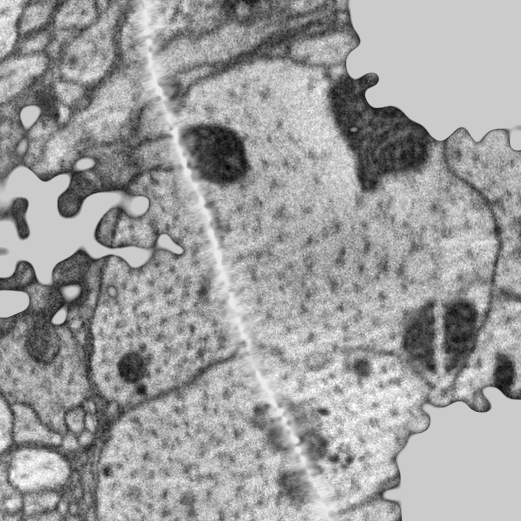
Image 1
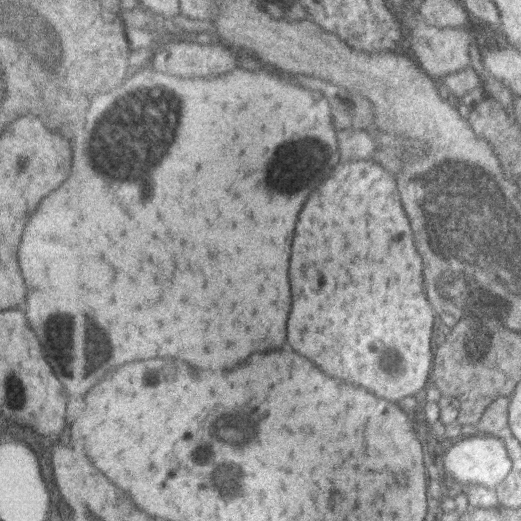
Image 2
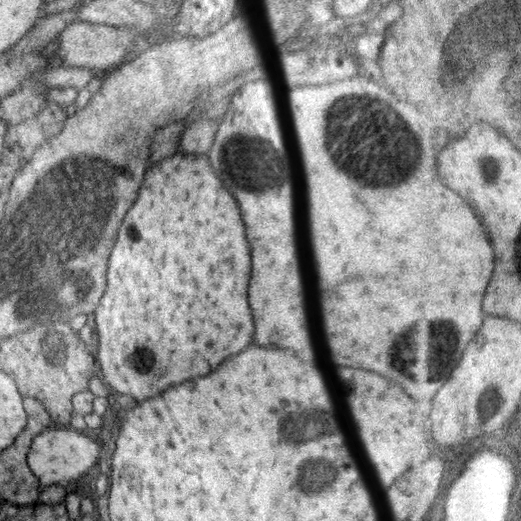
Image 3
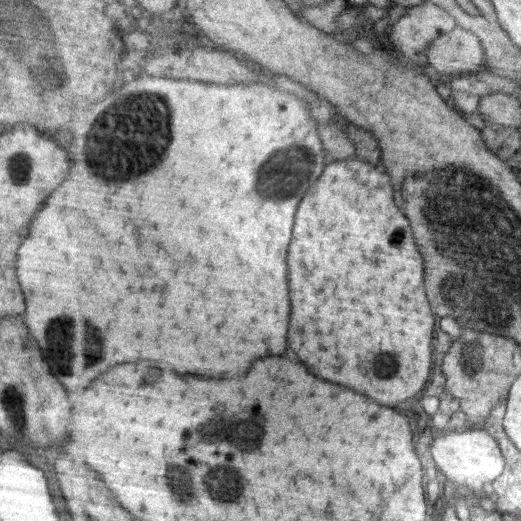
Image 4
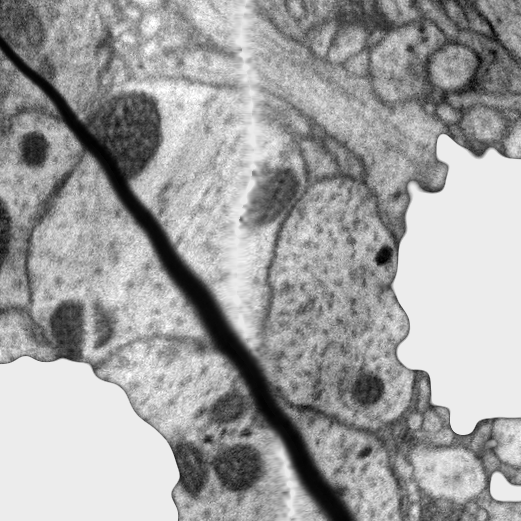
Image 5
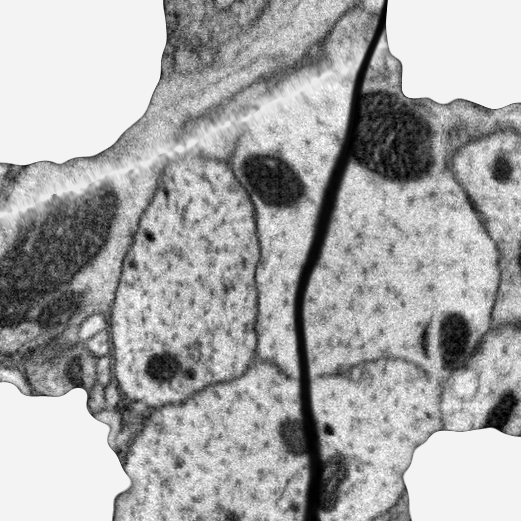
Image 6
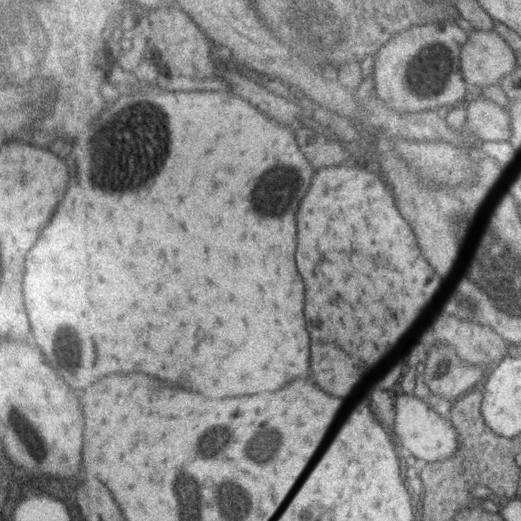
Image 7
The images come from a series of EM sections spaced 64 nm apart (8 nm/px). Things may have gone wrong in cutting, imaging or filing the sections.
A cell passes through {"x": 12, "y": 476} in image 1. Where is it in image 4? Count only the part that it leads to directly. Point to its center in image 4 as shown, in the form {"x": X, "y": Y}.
{"x": 468, "y": 456}

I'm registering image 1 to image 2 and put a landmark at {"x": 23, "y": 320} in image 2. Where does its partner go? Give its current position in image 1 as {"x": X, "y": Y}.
{"x": 494, "y": 312}

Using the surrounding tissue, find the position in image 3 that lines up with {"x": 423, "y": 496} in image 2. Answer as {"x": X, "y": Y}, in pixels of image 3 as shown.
{"x": 111, "y": 492}

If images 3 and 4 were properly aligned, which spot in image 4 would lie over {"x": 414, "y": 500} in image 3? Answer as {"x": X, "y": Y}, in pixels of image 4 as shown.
{"x": 79, "y": 492}

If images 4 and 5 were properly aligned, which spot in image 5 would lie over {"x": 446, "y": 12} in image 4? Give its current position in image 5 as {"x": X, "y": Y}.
{"x": 439, "y": 26}

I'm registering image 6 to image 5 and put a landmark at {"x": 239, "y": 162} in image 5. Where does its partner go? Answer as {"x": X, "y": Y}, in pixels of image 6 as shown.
{"x": 302, "y": 162}

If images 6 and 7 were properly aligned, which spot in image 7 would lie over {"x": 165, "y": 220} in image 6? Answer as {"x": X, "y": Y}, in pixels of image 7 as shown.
{"x": 389, "y": 231}

